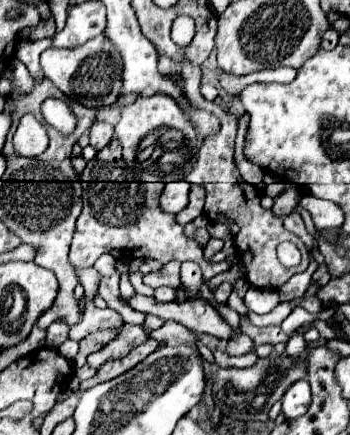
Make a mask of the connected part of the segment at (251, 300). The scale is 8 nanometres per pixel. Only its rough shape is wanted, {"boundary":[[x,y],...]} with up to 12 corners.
{"boundary":[[250,286],[244,296],[248,310],[268,314],[280,298],[276,290]]}

